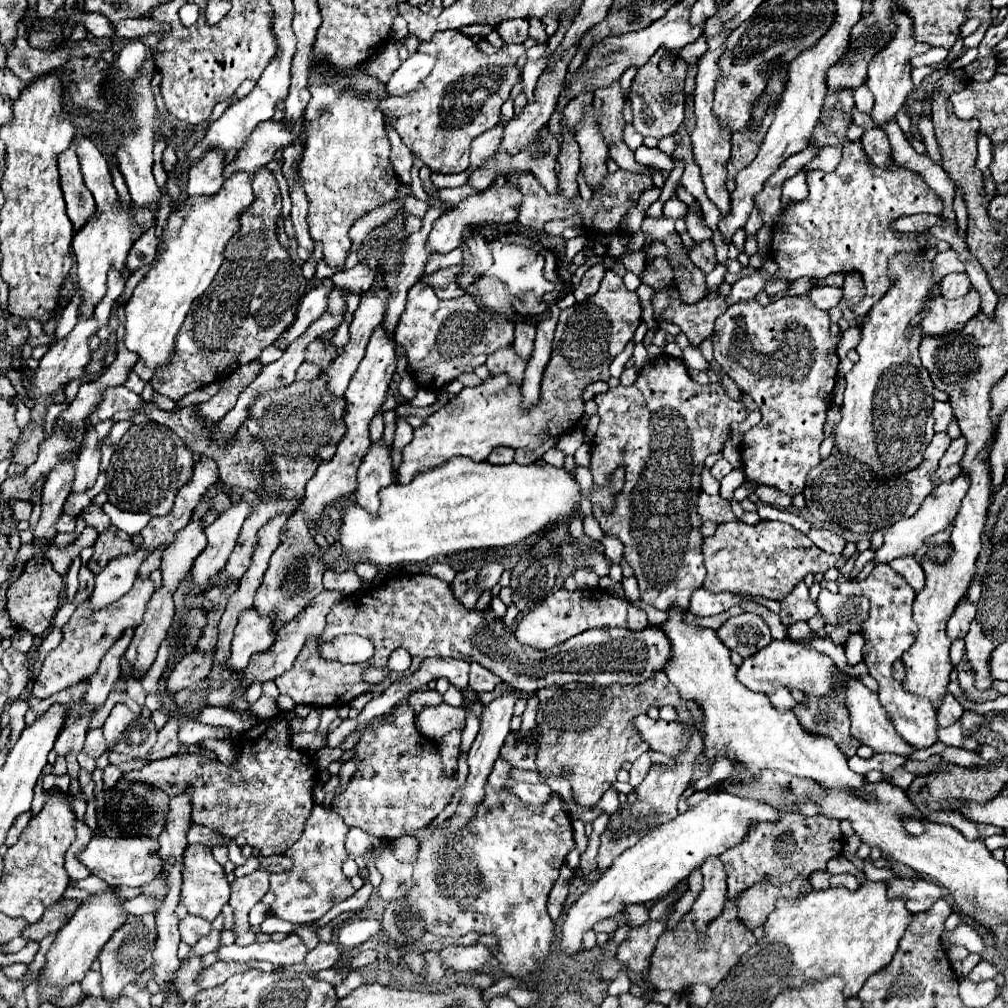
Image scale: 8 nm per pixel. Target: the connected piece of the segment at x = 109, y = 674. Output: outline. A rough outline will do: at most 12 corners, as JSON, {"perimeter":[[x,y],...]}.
{"perimeter":[[134,629],[102,657],[98,671],[88,679],[86,701],[104,705],[110,689],[122,675],[120,659],[134,637]]}

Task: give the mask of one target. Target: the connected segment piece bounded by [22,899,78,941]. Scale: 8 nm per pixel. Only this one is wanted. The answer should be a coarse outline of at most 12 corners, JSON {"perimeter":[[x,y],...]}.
{"perimeter":[[74,899],[52,903],[38,923],[22,937],[40,941],[58,933],[72,919]]}

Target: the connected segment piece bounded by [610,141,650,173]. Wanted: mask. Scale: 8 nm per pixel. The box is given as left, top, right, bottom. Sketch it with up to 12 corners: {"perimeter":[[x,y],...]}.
{"perimeter":[[624,141],[610,147],[610,159],[622,169],[650,173],[648,165],[634,159]]}

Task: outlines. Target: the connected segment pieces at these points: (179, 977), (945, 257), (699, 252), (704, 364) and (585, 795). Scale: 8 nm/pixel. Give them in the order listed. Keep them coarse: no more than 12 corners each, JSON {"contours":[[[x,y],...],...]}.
{"contours":[[[200,959],[182,961],[174,989],[184,1001],[200,991],[196,983],[202,971]],[[954,249],[936,255],[934,287],[928,297],[940,295],[940,281],[948,273],[964,271]],[[710,239],[690,249],[690,259],[704,273],[716,267],[716,251]],[[698,347],[684,349],[688,369],[708,371],[710,363]],[[664,673],[536,695],[544,777],[594,807],[650,749],[632,717],[678,707]]]}

